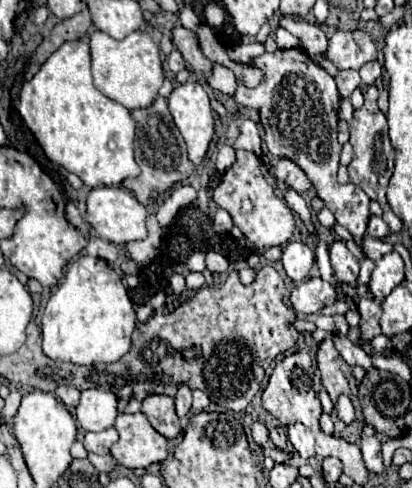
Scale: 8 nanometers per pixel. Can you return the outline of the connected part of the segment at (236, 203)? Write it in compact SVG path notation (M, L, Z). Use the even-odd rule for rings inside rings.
M236 150L236 162L222 174L218 186L212 190L212 200L230 212L234 224L252 244L256 244L256 248L284 246L294 232L294 212L276 198L262 174L262 162L254 152Z

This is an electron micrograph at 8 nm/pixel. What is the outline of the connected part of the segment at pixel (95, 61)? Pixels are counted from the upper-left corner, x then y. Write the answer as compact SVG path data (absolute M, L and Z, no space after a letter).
M96 30L90 36L90 54L92 54L92 76L94 86L106 94L108 98L120 102L128 110L148 108L152 100L158 96L158 90L164 82L160 48L150 38L148 32L136 30L124 40L114 40L108 34Z

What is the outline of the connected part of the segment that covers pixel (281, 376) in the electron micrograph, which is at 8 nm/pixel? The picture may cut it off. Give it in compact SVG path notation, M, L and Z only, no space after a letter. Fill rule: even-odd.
M296 352L292 356L286 356L280 364L276 364L266 390L262 392L262 404L264 408L280 420L280 424L288 426L294 422L302 422L306 428L318 432L318 418L322 414L320 400L318 400L318 390L322 388L320 376L312 366L312 358L308 352Z

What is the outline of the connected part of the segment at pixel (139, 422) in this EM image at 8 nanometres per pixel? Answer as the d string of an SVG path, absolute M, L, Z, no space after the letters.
M142 412L120 414L114 428L118 430L120 440L110 448L110 454L120 466L140 470L164 462L168 456L168 440L152 428Z

